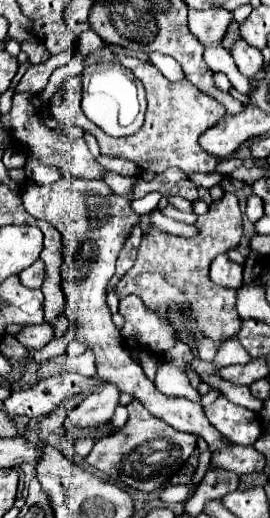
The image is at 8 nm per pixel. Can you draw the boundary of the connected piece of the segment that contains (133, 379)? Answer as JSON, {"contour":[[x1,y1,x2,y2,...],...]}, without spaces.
{"contour":[[64,177,50,185,32,185,22,193,24,209,36,217,52,223,64,241,64,265,62,265,62,287,64,287,64,313,70,321,78,323,78,341,86,343,96,353,98,377,116,385,120,391,130,393,158,419,172,425,176,431,186,431,202,437,210,451,228,449,230,441,224,439,206,419,200,403,192,403,182,397,168,397,156,391,154,383,144,375,142,367,130,357,128,349,122,347,122,339,112,323,112,315,106,307,106,287,114,275,114,265,120,247,130,233,130,227,138,223,138,215,132,213,130,201,116,195,106,183,90,179]]}

